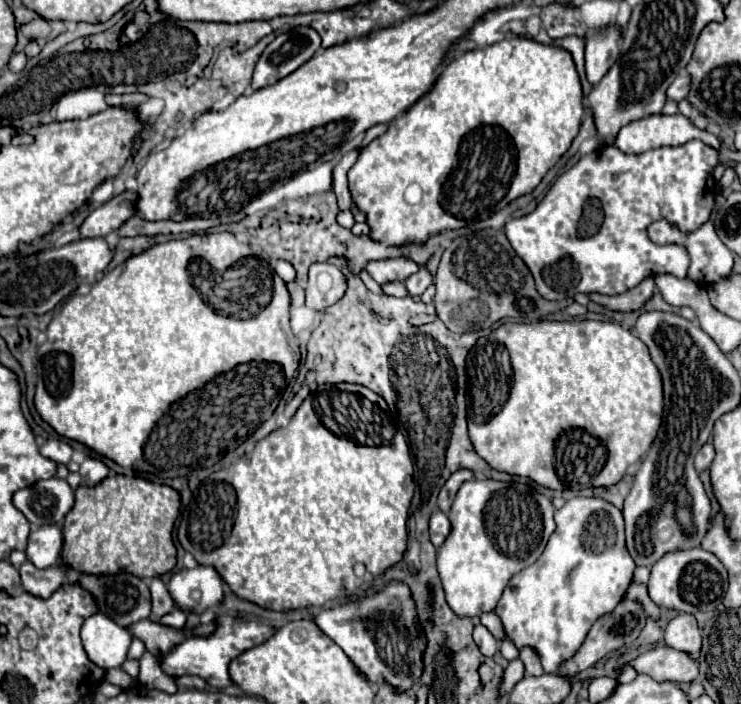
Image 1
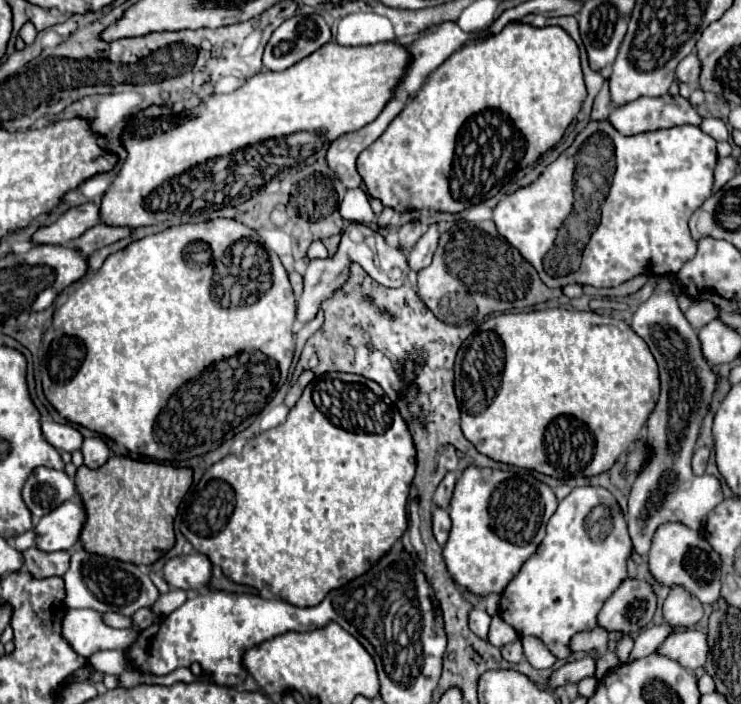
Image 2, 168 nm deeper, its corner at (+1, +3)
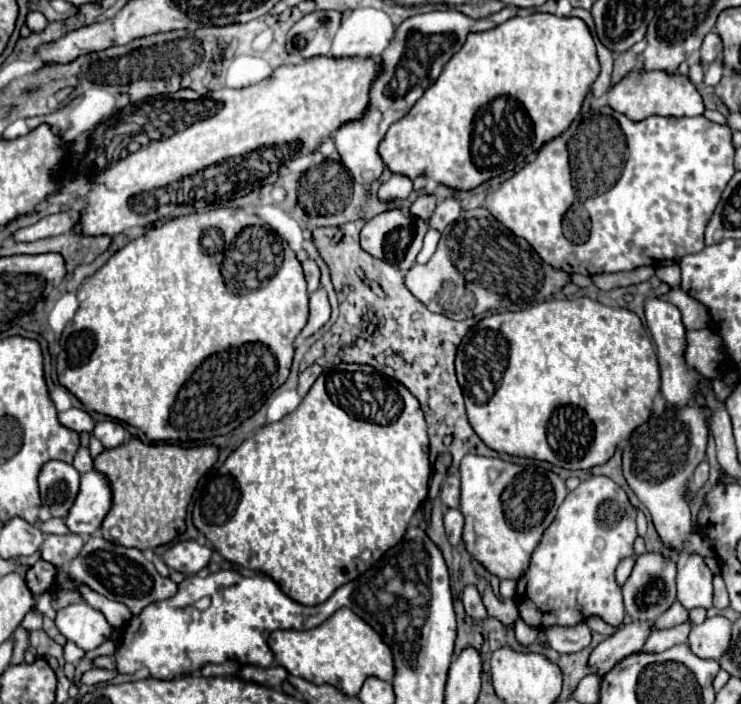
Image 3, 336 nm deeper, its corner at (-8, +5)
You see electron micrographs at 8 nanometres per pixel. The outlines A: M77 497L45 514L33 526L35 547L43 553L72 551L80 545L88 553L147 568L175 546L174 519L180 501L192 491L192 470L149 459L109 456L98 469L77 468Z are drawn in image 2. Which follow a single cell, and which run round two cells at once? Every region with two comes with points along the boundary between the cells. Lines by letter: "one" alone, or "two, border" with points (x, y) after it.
A: two, border (78, 496), (84, 511), (84, 520), (78, 537), (79, 544)

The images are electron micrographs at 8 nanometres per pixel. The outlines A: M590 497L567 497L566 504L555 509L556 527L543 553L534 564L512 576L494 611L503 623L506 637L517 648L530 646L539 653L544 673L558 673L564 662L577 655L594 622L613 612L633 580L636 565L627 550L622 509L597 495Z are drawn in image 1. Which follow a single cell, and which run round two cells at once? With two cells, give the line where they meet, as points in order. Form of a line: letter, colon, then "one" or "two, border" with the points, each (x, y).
A: one

